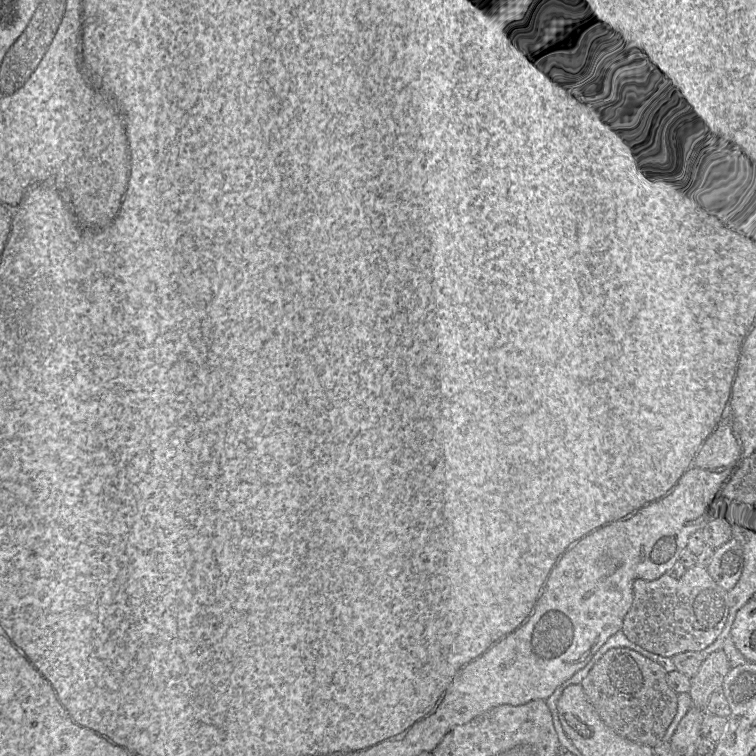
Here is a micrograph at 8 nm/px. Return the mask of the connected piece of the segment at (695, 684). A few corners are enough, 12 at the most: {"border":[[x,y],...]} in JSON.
{"border":[[723,649],[709,654],[691,678],[692,706],[706,711],[730,670]]}

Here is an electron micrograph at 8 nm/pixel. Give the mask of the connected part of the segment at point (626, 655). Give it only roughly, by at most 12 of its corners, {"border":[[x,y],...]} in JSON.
{"border":[[610,649],[582,680],[602,721],[652,748],[678,709],[658,662]]}

